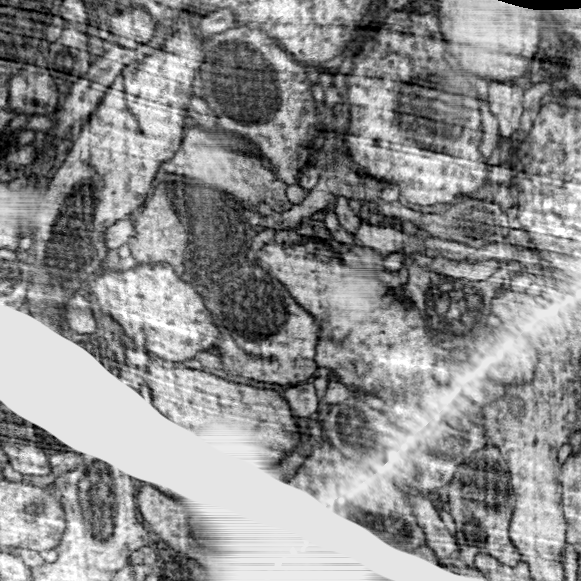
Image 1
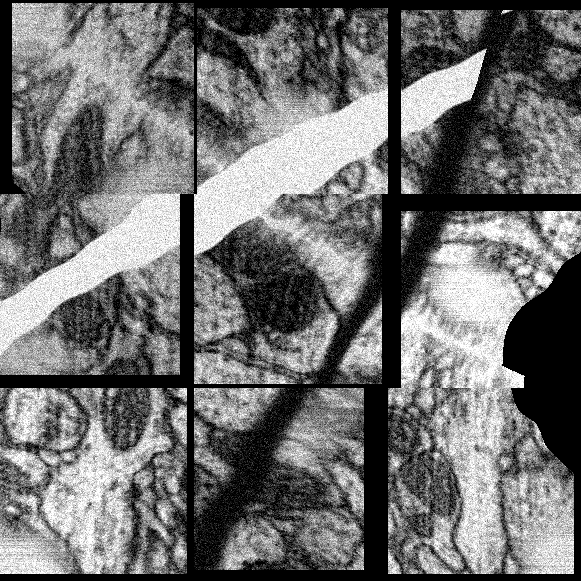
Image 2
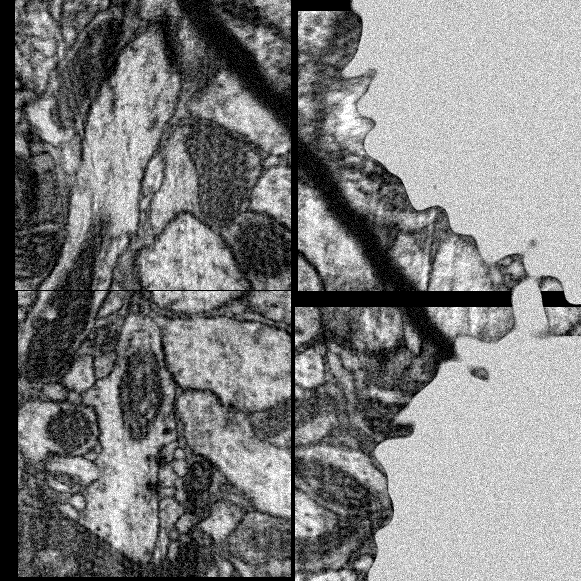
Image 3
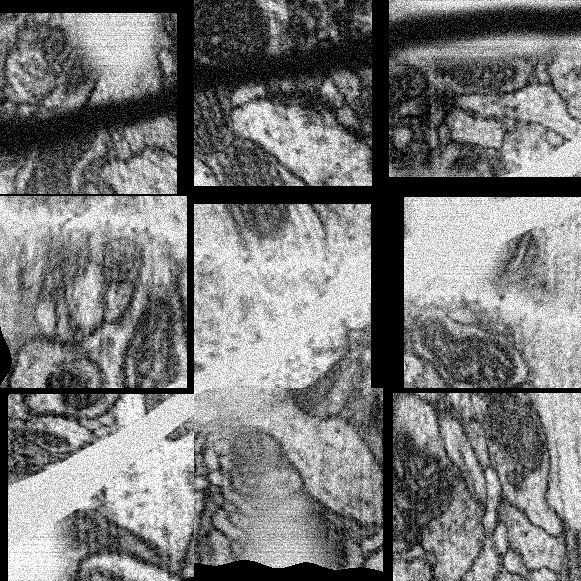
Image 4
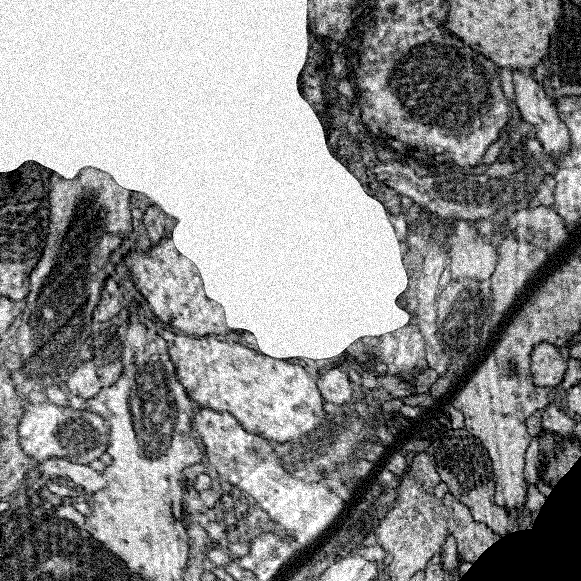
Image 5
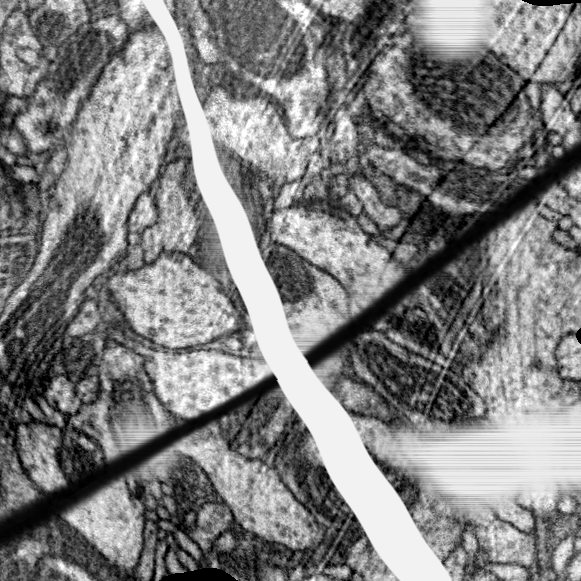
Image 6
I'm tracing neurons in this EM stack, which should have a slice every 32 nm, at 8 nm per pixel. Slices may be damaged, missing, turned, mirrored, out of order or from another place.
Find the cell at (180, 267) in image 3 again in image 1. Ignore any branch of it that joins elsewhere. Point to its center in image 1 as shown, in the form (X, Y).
(160, 314)

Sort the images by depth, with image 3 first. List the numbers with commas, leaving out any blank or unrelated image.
3, 5, 6, 4, 2, 1

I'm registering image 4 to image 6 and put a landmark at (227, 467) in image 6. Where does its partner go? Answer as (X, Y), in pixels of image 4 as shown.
(301, 430)

